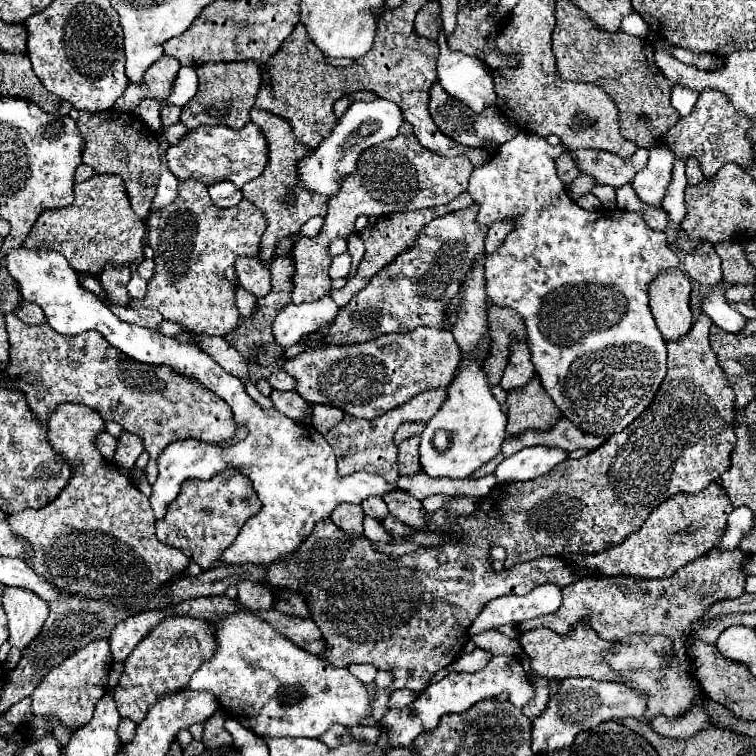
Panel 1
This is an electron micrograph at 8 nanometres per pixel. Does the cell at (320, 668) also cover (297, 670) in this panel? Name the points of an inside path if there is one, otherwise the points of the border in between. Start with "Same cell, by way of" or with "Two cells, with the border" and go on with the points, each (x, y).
Same cell, by way of (309, 670)

